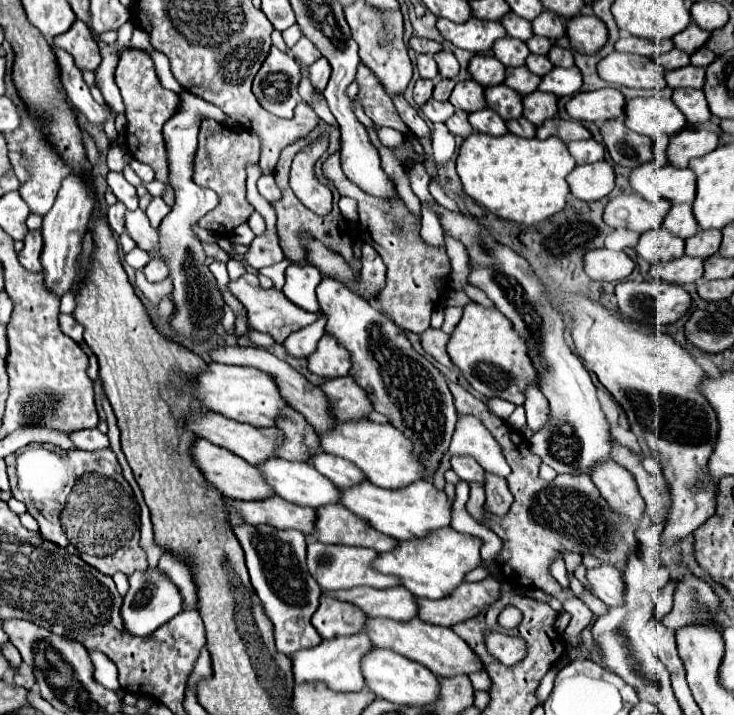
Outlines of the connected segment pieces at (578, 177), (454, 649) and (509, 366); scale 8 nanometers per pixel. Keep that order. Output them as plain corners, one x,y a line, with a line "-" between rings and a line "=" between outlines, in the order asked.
606,161
576,165
566,181
574,197
582,201
596,201
614,189
614,169
=
368,617
364,623
364,633
370,637
372,645
392,649
416,663
428,667
434,675
440,677
454,677
454,675
470,675
474,671
482,671
480,659
468,649
468,645
450,629
450,627
436,627
430,623
420,621
418,617
410,621
394,621
386,617
=
468,303
460,323
450,335
448,355
472,389
482,397
500,397
512,401
514,405
522,405
528,381
536,383
536,373
532,373
532,365
528,365
528,355
524,353
524,341
516,337
512,323
498,309

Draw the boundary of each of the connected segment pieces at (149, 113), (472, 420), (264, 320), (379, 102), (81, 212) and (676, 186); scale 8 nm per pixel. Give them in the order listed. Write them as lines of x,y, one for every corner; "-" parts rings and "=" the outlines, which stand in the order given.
122,51
118,55
118,67
116,67
116,85
122,91
122,99
126,105
126,145
134,159
148,163
156,179
168,185
168,159
166,159
166,145
162,135
164,123
176,112
178,95
172,91
166,91
160,85
160,79
154,71
154,61
150,55
140,51
=
458,415
458,423
450,443
450,453
470,455
494,475
506,477
510,473
500,445
474,415
=
246,273
244,277
240,277
236,281
230,281
228,283
228,289
248,309
248,325
252,329
260,331
260,333
270,333
276,339
276,343
284,343
284,339
290,333
294,333
294,331
298,331
298,329
302,329
306,325
312,325
318,319
316,313
304,313
304,309
292,305
284,297
282,291
262,289
260,283
258,283
258,279
256,279
256,275
252,275
252,273
=
362,63
358,67
356,81
360,83
358,97
362,99
362,107
376,127
388,125
394,127
396,131
408,131
404,121
396,113
392,99
384,93
384,89
380,89
380,81
376,81
376,77
372,77
372,71
368,71
=
68,175
62,181
62,187
60,187
58,197
54,201
54,207
44,215
44,223
42,223
44,285
46,285
46,289
56,293
58,297
62,297
74,283
76,259
78,259
80,247
82,247
80,241
82,241
84,231
88,231
92,209
94,209
94,191
78,175
=
650,163
636,167
630,173
632,189
648,201
694,203
696,175
692,169
678,169
664,165
650,173

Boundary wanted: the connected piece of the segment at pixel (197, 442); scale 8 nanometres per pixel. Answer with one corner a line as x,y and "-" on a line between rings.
194,439
194,443
190,445
190,455
192,455
194,465
202,471
206,483
212,485
214,489
218,489
224,497
250,501
250,499
260,499
260,497
272,495
272,489
268,489
268,485
264,485
264,479
260,477
260,471
254,465
246,463
238,455
234,455
218,445
208,443
206,439

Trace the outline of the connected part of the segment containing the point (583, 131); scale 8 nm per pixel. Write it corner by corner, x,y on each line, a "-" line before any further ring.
552,117
548,121
544,121
540,127
538,127
538,133
536,137
538,139
546,139
546,137
560,137
564,143
570,143
570,141
576,141
576,139
590,139
590,131
580,123
580,121
574,121
574,119
560,119
560,117

